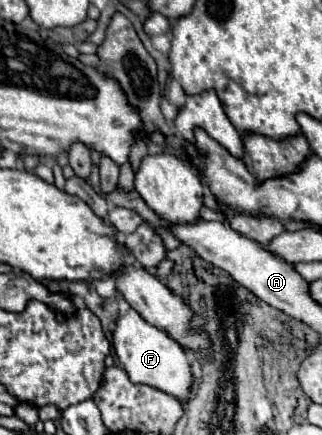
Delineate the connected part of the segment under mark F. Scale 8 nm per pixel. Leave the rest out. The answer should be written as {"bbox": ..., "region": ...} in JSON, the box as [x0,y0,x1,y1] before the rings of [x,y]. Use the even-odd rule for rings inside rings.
{"bbox":[112,310,192,400],"region":[[[128,310],[126,314],[120,314],[116,318],[112,346],[114,346],[118,362],[128,372],[132,382],[150,384],[150,386],[160,388],[180,400],[192,398],[192,390],[190,390],[192,372],[190,372],[188,354],[166,332],[160,332],[158,328],[152,328],[146,320],[142,320],[142,316],[136,310]]]}

